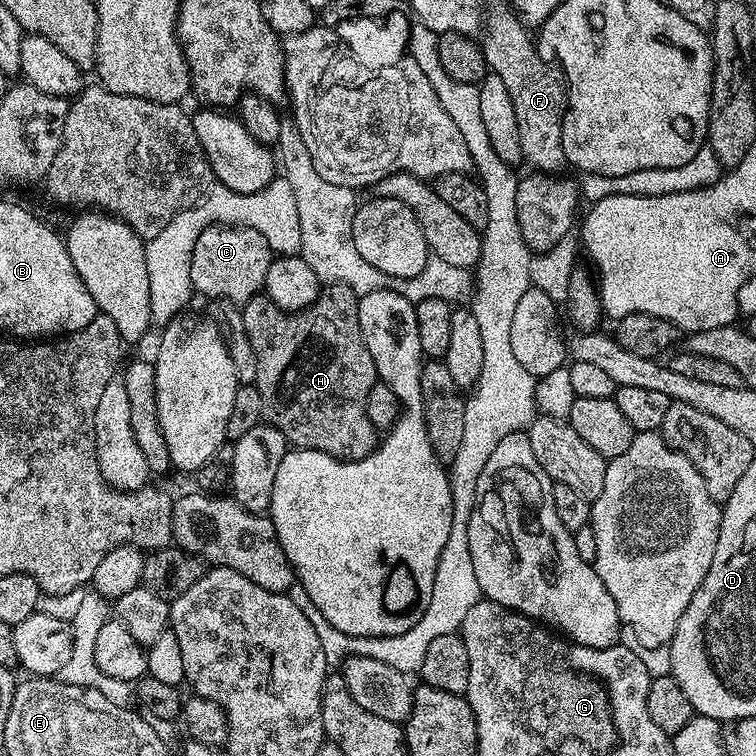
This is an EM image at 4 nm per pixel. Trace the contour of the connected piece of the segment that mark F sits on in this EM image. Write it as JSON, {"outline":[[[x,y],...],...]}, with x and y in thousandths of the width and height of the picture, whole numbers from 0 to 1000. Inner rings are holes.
{"outline":[[[647,4],[638,33],[638,62],[647,91],[675,119],[675,135],[680,135],[677,148],[685,151],[685,180],[688,204],[704,216],[710,228],[739,229],[747,221],[743,172],[749,152],[749,116],[742,102],[729,95],[726,81],[718,79],[709,65],[705,44],[698,44],[692,26],[677,15],[671,4]]]}

